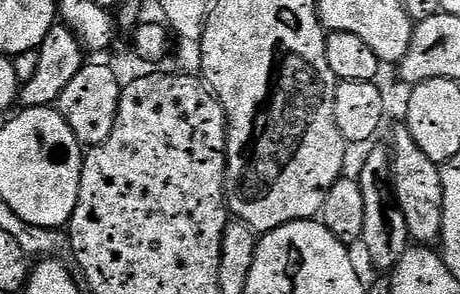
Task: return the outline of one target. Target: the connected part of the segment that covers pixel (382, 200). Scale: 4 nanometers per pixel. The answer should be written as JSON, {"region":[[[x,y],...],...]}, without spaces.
{"region":[[[386,147],[373,149],[364,158],[357,179],[361,186],[361,195],[365,197],[365,230],[362,240],[369,249],[369,258],[376,273],[390,274],[394,272],[397,262],[401,262],[401,254],[405,254],[405,250],[412,243],[409,230],[405,226],[405,214],[401,214],[401,206],[393,190],[390,151]]]}

